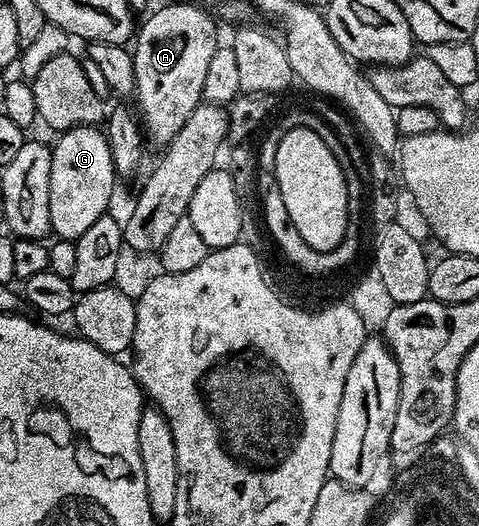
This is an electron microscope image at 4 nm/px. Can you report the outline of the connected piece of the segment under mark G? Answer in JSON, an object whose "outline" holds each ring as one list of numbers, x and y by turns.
{"outline":[[99,127,69,128,55,139,56,144,51,145,49,226,59,239,76,241,109,211,108,203,112,200,118,177,110,158,108,137]]}

